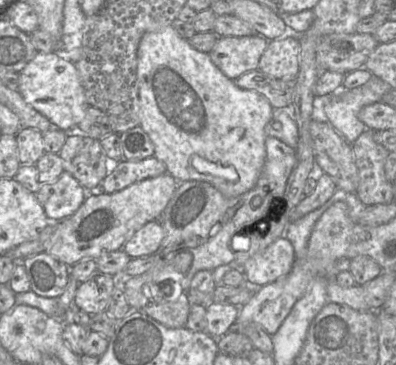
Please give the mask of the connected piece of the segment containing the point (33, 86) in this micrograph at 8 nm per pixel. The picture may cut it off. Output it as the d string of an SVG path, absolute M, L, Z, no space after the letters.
M38 52L20 72L18 91L26 103L47 117L49 121L65 132L77 130L88 108L84 89L74 63L60 52Z

